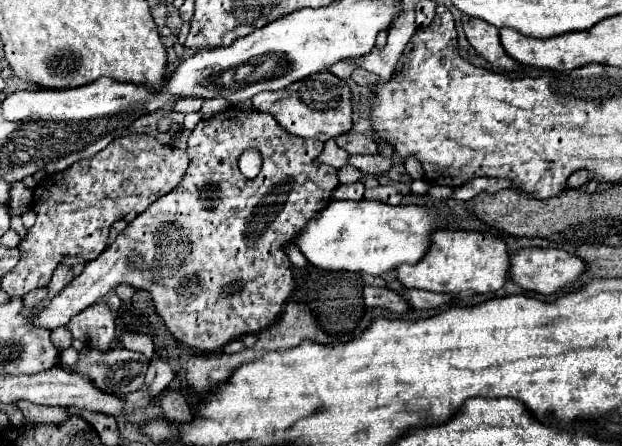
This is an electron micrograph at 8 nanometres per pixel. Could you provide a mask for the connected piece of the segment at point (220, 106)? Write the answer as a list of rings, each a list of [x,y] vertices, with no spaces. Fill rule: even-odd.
[[[209,99],[209,101],[203,103],[201,113],[203,113],[205,117],[209,117],[209,115],[217,115],[217,113],[225,111],[227,107],[229,107],[229,101],[227,101],[227,99]]]

